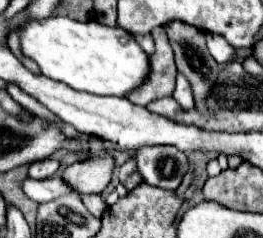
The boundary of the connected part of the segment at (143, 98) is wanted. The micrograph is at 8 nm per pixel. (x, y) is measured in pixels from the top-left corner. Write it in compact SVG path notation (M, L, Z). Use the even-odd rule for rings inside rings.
M153 28L151 36L155 38L157 50L155 50L155 54L151 54L149 80L141 88L137 88L135 92L131 92L127 96L137 106L147 106L151 100L171 96L173 88L175 88L177 66L175 66L175 56L173 56L171 44L161 28Z

